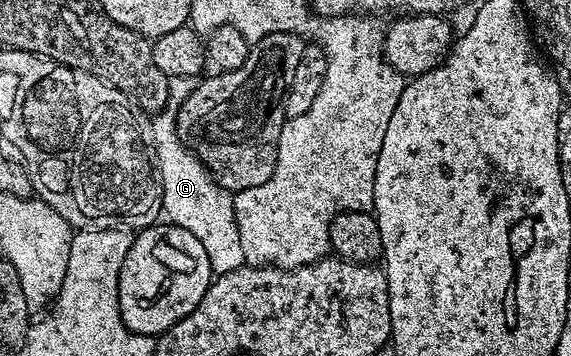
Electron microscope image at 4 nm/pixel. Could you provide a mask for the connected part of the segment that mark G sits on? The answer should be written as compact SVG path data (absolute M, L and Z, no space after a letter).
M171 77L167 80L167 100L150 119L153 142L157 152L159 178L162 180L161 210L172 225L185 228L203 245L214 275L233 272L246 263L241 236L237 229L234 195L215 182L200 160L180 140L176 132L176 118L181 104L191 90L175 90L179 82L190 82L191 77Z

